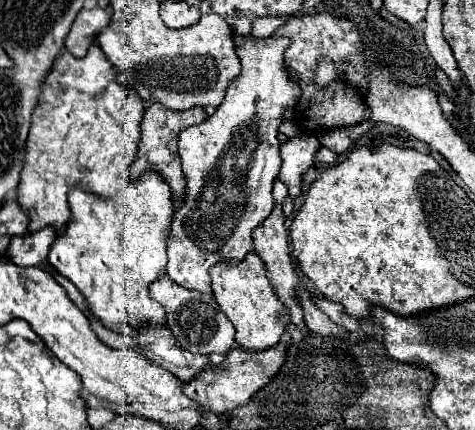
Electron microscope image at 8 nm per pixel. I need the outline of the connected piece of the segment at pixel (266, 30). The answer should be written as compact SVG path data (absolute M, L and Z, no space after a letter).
M264 17L256 19L252 24L252 35L266 38L272 35L272 33L279 27L284 25L288 18L286 17Z

